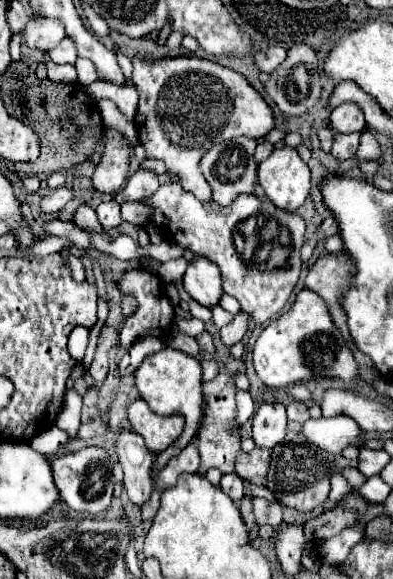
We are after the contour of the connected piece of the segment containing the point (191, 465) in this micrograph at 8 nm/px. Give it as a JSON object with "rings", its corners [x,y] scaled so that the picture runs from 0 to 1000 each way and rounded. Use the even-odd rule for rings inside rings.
{"rings":[[[486,762],[450,789],[440,789],[410,813],[410,820],[399,820],[394,834],[399,841],[420,845],[420,841],[435,841],[450,824],[461,817],[501,817],[506,810],[506,779],[501,779],[501,769]]]}

